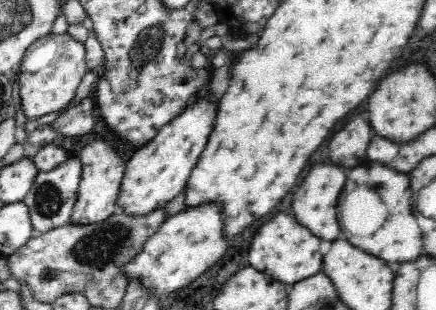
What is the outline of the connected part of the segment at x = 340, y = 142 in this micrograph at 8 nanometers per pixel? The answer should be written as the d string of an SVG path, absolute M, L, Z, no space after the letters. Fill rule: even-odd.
M353 116L329 144L331 160L349 168L357 167L371 142L371 126L365 118Z

